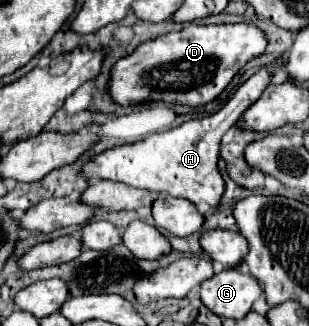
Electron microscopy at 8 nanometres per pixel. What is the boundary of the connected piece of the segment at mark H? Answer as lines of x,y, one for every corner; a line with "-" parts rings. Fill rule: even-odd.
281,55
269,67
261,67
251,79
247,79
237,89
237,93
231,97
231,101
227,105
223,105
217,113
203,117
203,119
185,121
179,127
165,131
165,133
153,133
153,135
145,137
145,141
141,139
131,145
105,149
99,155
91,155
89,161
81,169
81,175
87,179
99,177
99,179
107,179
107,181
125,183
125,185
131,185
137,189
147,189
157,195
163,193
163,195
171,195
171,197
183,197
183,199
189,199
191,203
203,205
203,207
219,205
221,195
225,191
225,181
217,167
221,137
237,123
237,117
241,117
243,109
249,107
253,101
257,101
259,95
271,85
271,79
281,69
283,59
285,59
285,55

